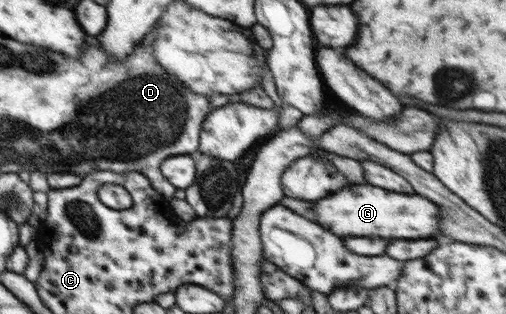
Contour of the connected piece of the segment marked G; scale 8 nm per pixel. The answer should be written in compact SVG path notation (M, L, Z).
M351 185L313 203L313 221L337 237L385 237L385 239L427 239L439 237L439 207L419 195L391 193L373 185Z

